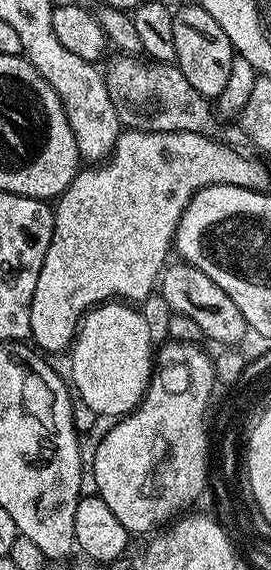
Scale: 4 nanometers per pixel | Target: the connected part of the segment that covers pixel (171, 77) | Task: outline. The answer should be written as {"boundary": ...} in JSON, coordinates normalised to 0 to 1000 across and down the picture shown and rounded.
{"boundary":[[[443,96],[406,118],[387,123],[384,133],[391,139],[391,151],[399,153],[399,167],[413,167],[413,181],[421,182],[421,191],[435,196],[435,205],[446,218],[461,221],[469,228],[513,226],[524,233],[734,233],[742,240],[771,240],[779,244],[801,242],[804,235],[804,205],[790,200],[790,191],[779,179],[753,167],[738,167],[738,160],[723,160],[723,153],[708,153],[708,146],[694,146],[694,139],[679,139],[672,126],[657,123],[653,112],[642,111],[542,111],[535,105],[502,107],[517,104],[498,104],[480,96]]]}

